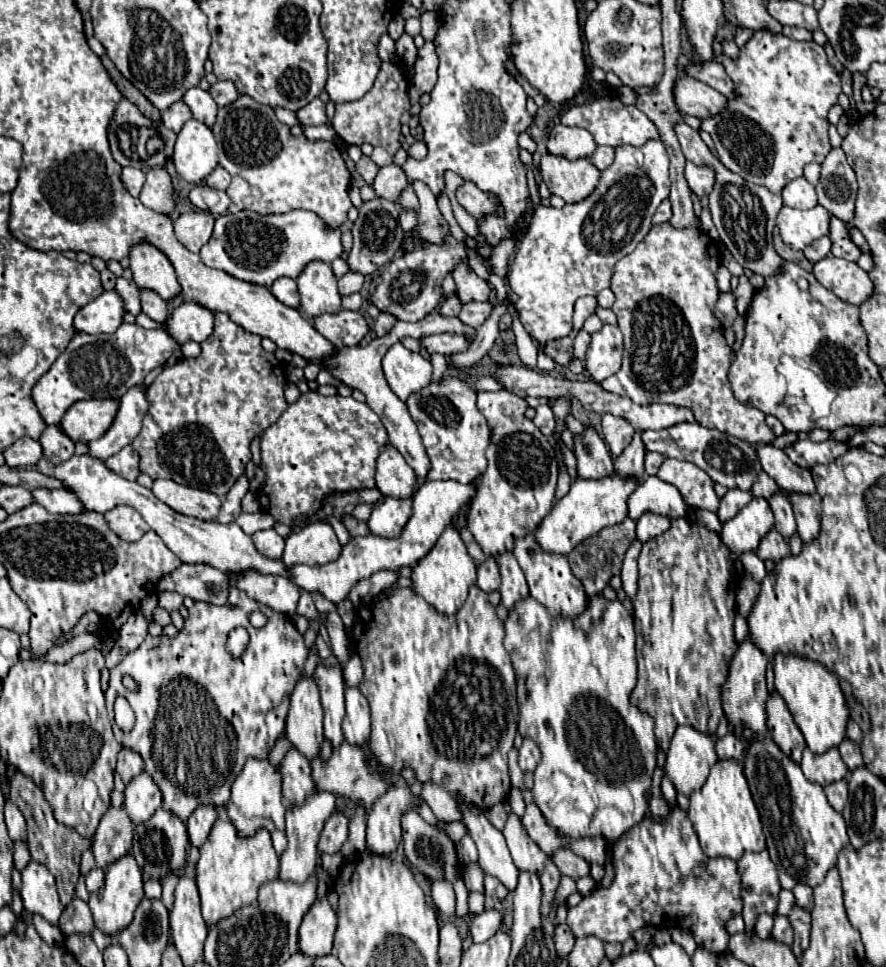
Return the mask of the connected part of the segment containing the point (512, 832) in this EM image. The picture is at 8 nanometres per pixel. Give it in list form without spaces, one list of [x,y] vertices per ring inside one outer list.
[[[516,813],[508,815],[506,827],[502,829],[508,849],[512,853],[514,865],[520,871],[530,871],[530,873],[542,873],[546,853],[526,835],[526,829],[522,827],[522,821]]]

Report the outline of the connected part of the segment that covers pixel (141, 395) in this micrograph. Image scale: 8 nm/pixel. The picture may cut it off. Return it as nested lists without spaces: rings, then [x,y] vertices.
[[[142,385],[132,387],[122,399],[118,407],[118,415],[110,429],[96,441],[88,443],[88,455],[94,459],[106,461],[110,455],[118,453],[122,447],[130,445],[142,429],[142,417],[146,415],[148,403]]]

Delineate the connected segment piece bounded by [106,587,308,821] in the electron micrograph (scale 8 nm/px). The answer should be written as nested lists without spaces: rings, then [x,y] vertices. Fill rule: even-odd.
[[[230,587],[228,601],[234,609],[196,601],[176,637],[152,637],[148,633],[136,651],[132,651],[118,667],[110,669],[106,705],[114,737],[122,743],[122,747],[142,755],[144,771],[162,791],[164,807],[182,821],[186,821],[198,805],[226,809],[230,787],[238,777],[238,771],[242,771],[244,761],[248,757],[268,757],[274,741],[284,733],[288,699],[308,657],[308,647],[288,615],[250,599],[236,587]],[[252,611],[266,615],[268,623],[262,629],[254,629],[250,625],[248,617]],[[240,625],[250,633],[250,643],[244,655],[234,659],[226,651],[226,639],[228,633]],[[124,675],[130,675],[140,685],[136,693],[122,685]],[[118,695],[128,699],[136,715],[136,723],[128,733],[114,721],[114,701]],[[152,719],[154,727],[150,727]],[[222,719],[228,729],[234,729],[234,745],[216,745],[222,739],[220,733],[226,733],[224,729],[216,729],[216,723],[224,723]]]

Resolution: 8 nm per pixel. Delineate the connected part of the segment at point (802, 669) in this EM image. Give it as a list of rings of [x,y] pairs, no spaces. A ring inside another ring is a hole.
[[[776,655],[774,675],[774,689],[784,697],[810,751],[824,753],[830,747],[838,747],[838,743],[842,743],[846,737],[846,725],[850,719],[850,707],[838,683],[838,675],[834,675],[822,663],[802,659],[798,655]]]

